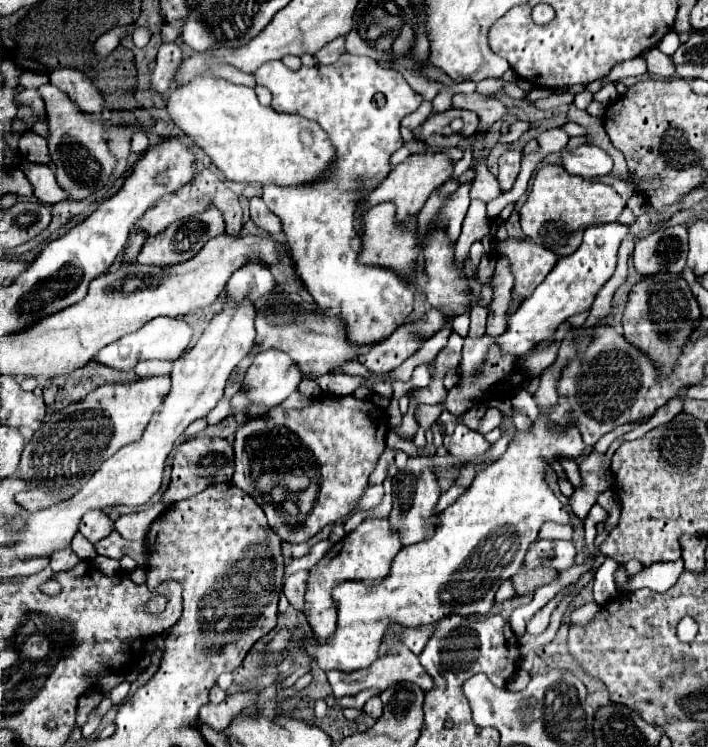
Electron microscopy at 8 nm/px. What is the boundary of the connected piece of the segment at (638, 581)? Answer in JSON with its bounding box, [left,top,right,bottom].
[623,559,683,591]

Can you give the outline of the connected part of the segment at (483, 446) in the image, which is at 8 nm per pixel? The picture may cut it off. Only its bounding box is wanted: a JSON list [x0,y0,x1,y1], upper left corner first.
[445,423,491,463]

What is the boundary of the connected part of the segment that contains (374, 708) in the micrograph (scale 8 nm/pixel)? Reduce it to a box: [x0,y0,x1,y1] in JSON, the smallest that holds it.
[363,697,383,719]

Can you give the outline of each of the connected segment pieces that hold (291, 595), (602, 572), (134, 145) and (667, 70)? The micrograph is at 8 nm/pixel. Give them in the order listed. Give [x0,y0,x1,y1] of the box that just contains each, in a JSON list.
[[283,571,307,609],[593,557,619,605],[131,131,149,153],[641,47,675,77]]

